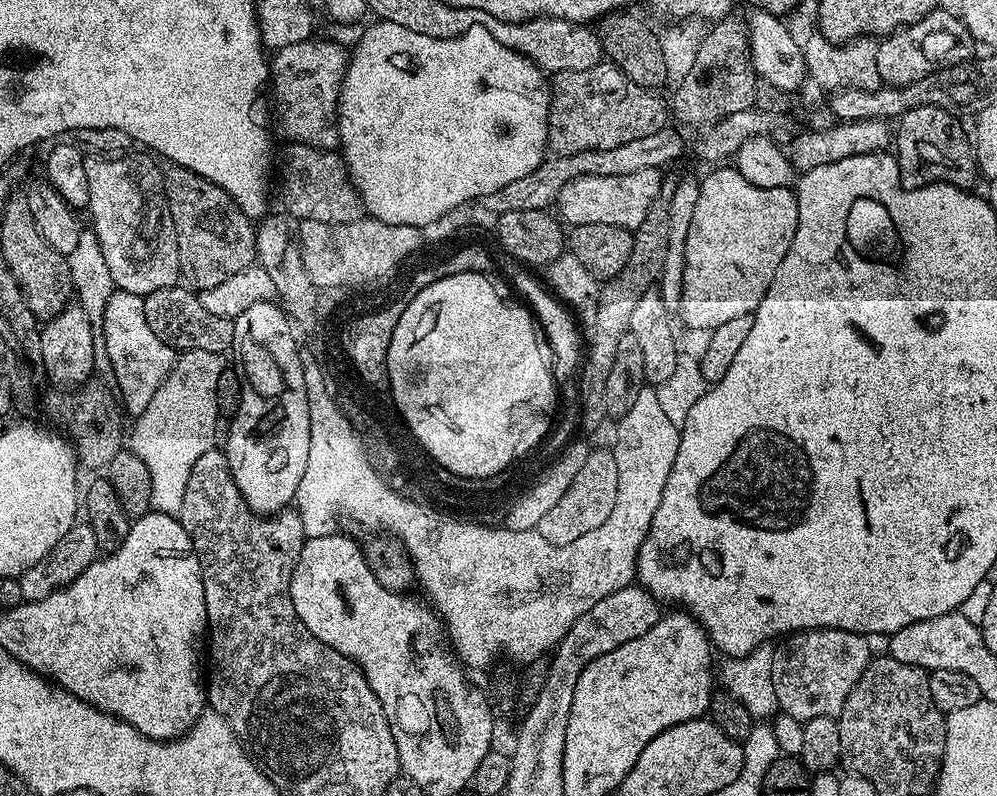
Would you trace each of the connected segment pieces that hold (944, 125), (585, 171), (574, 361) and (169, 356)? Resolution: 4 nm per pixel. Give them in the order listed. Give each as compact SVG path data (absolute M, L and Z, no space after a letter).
M918 106L916 110L906 110L906 114L899 116L894 128L894 155L900 166L901 181L907 187L921 188L924 184L949 184L965 190L973 187L972 183L975 182L976 176L978 177L976 154L969 129L967 132L960 125L960 120L959 115L942 110L938 106Z
M672 126L658 129L647 138L637 138L634 142L625 142L622 146L614 146L614 150L582 150L571 152L569 156L549 155L526 178L518 178L518 182L510 182L510 186L502 186L502 190L494 190L494 194L483 197L482 208L491 214L509 212L510 210L548 210L555 205L558 194L566 182L579 176L598 176L600 178L618 178L622 174L638 174L638 170L651 168L663 169L664 164L679 158L684 150L684 136L675 132Z
M511 258L505 259L504 272L510 277L513 291L527 304L537 320L537 325L543 334L547 349L552 355L553 381L560 387L575 381L577 372L582 364L584 342L580 326L575 316L567 308L563 301L560 301L540 279L534 278L527 267Z
M117 289L106 304L103 334L110 364L114 367L116 390L125 413L140 416L149 406L154 394L169 375L176 361L175 349L162 342L146 322L144 299Z

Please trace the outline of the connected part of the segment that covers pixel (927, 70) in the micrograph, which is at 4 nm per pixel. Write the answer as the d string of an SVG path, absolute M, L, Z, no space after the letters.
M946 8L934 9L926 18L890 33L877 43L878 74L885 85L906 86L949 64L963 64L973 59L972 51L978 48L977 41L972 39L959 15L955 11L947 12Z

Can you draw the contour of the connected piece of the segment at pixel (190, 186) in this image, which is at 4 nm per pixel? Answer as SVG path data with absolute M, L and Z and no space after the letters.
M168 166L163 169L164 193L174 218L178 238L178 258L183 279L193 289L203 290L226 282L233 274L257 263L256 230L253 221L214 182L194 174L188 168Z

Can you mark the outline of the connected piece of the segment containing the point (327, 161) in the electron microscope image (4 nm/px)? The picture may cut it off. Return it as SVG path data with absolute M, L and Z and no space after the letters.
M293 144L284 158L284 164L278 170L280 172L280 198L284 205L283 209L292 219L303 221L326 222L327 224L345 224L359 220L363 217L363 204L360 195L348 178L348 170L344 165L343 157L332 150L318 149L305 144Z

